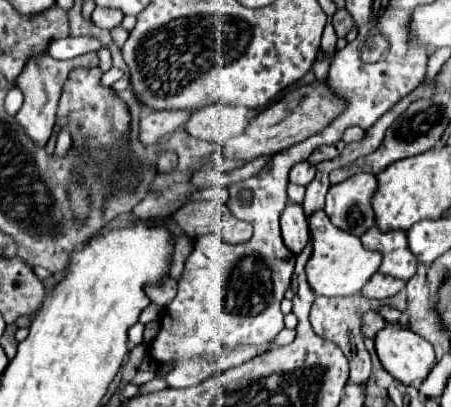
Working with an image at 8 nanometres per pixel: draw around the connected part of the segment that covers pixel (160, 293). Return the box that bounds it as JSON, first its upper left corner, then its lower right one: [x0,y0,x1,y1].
[146,275,176,307]

